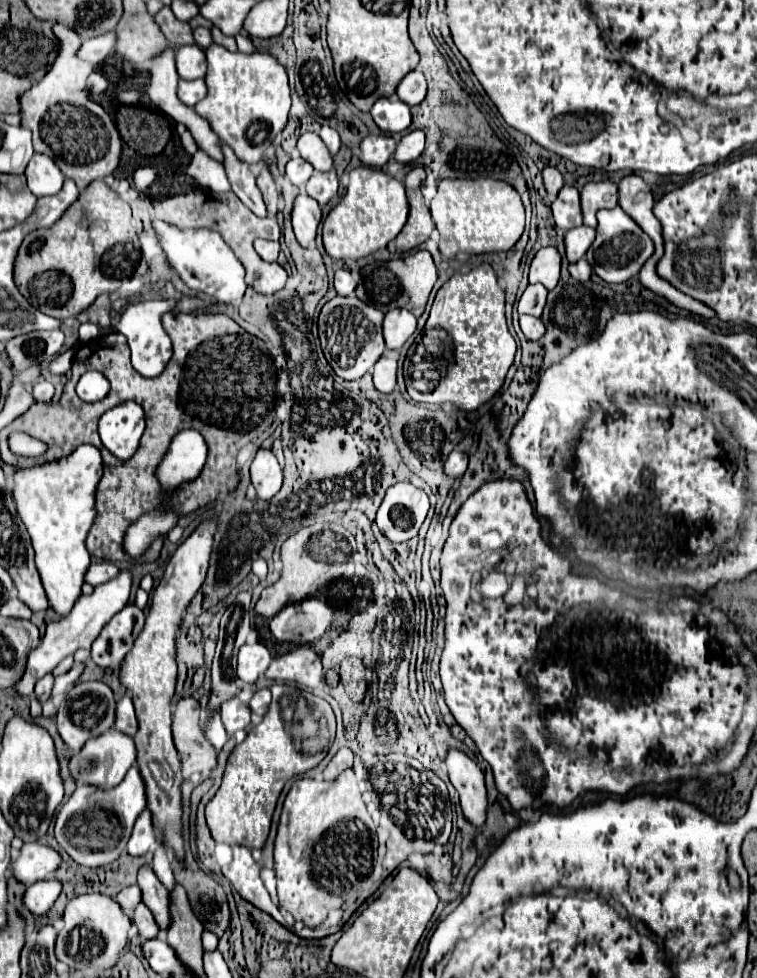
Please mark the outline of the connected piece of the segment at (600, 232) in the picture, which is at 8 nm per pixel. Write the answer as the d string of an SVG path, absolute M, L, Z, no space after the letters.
M620 207L598 211L596 241L590 245L586 259L600 279L604 279L606 283L626 283L628 279L638 275L638 269L642 269L652 253L654 243L650 241L650 237Z

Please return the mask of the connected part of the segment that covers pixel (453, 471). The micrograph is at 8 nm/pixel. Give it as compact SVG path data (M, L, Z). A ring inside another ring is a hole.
M452 451L444 463L444 473L450 477L462 477L462 473L466 471L466 465L468 465L468 457L464 453Z

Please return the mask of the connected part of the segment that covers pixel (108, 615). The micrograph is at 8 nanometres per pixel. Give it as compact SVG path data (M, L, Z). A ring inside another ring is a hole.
M120 571L120 575L104 585L94 587L92 595L82 595L74 609L68 613L68 617L62 617L60 621L54 621L46 627L46 635L40 641L38 649L34 649L28 657L26 663L26 673L22 675L22 681L18 681L18 685L14 685L14 691L22 697L30 697L34 693L34 685L40 677L44 677L46 673L50 673L64 657L74 655L78 649L88 649L94 643L94 637L98 637L98 633L102 631L102 625L106 625L126 603L128 603L128 595L130 595L130 585L132 585L132 577L128 571Z

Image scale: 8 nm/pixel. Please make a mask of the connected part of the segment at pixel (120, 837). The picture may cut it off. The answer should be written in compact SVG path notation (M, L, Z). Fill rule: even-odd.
M132 765L120 785L112 789L98 789L94 785L78 785L68 803L56 815L56 841L80 865L100 867L114 863L126 851L134 821L146 809L146 783Z

